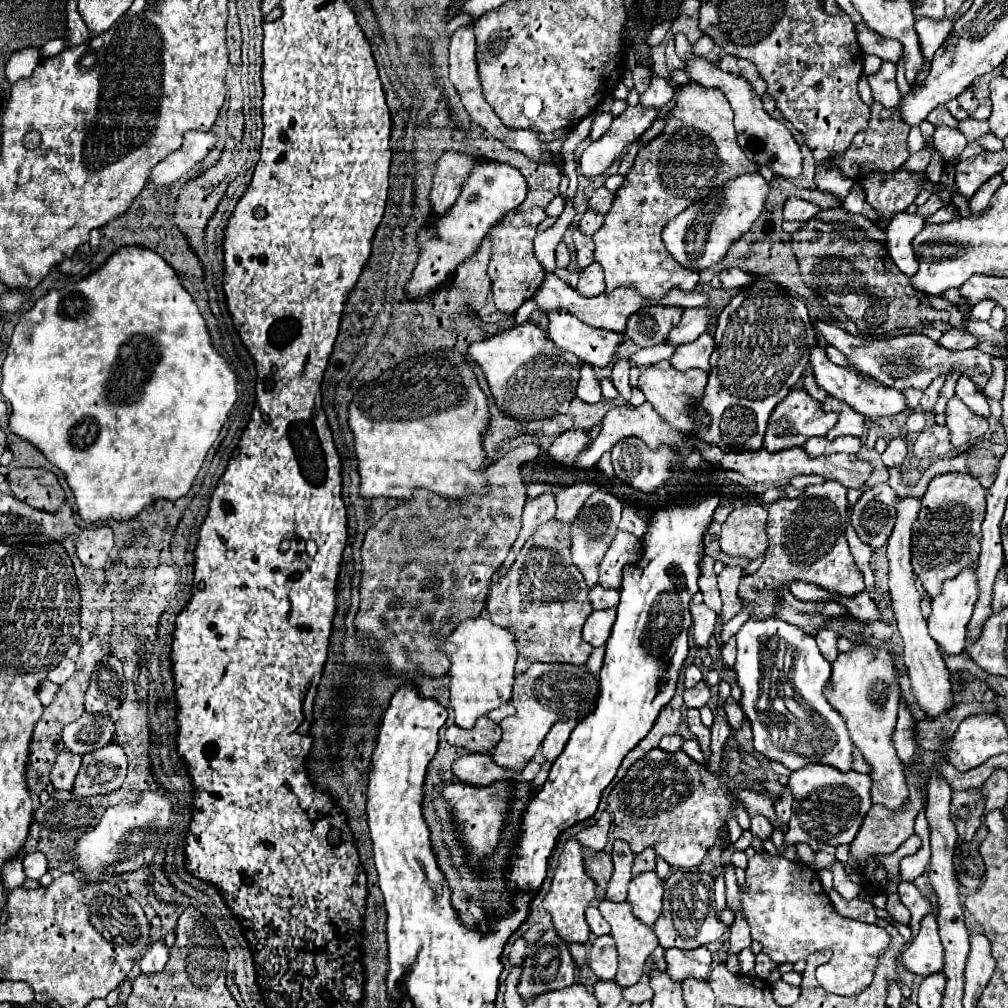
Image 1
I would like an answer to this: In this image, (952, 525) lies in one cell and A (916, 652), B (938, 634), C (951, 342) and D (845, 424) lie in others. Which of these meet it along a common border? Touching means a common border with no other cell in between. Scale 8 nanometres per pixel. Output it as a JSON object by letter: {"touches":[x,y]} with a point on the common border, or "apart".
{"A":{"touches":[911,541]},"B":{"touches":[950,578]},"C":"apart","D":"apart"}

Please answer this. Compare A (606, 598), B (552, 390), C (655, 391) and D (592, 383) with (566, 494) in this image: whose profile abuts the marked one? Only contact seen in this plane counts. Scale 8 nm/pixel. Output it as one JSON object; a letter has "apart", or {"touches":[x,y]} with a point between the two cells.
{"A":"apart","B":"apart","C":"apart","D":"apart"}

